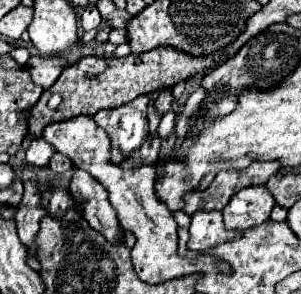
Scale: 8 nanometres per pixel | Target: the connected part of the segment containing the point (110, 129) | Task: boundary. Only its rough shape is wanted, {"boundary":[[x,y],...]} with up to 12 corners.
{"boundary":[[148,96],[94,114],[128,158],[148,138]]}

